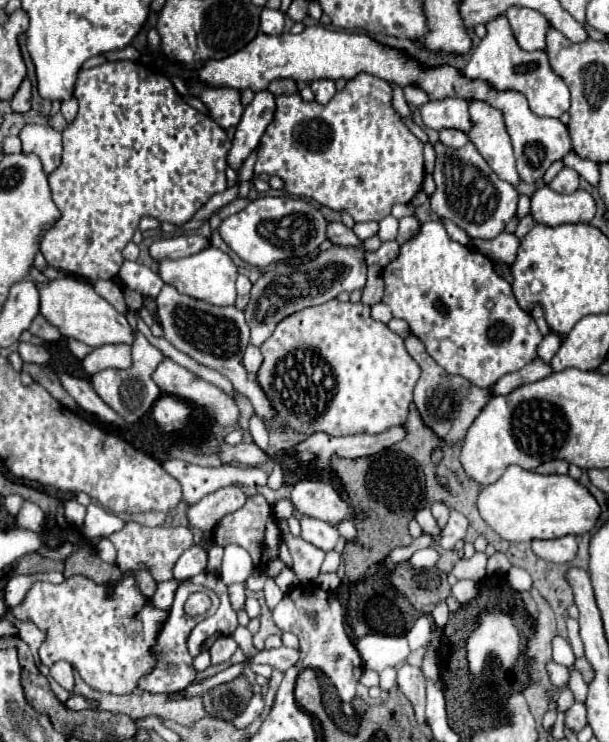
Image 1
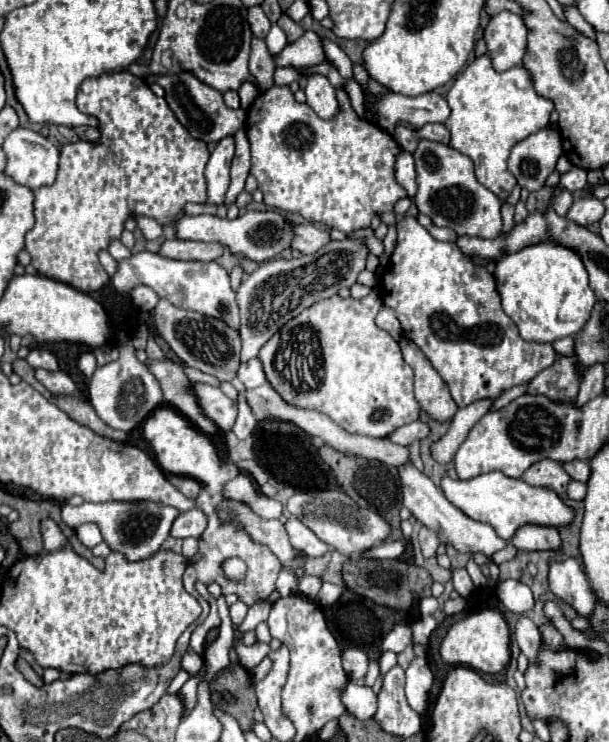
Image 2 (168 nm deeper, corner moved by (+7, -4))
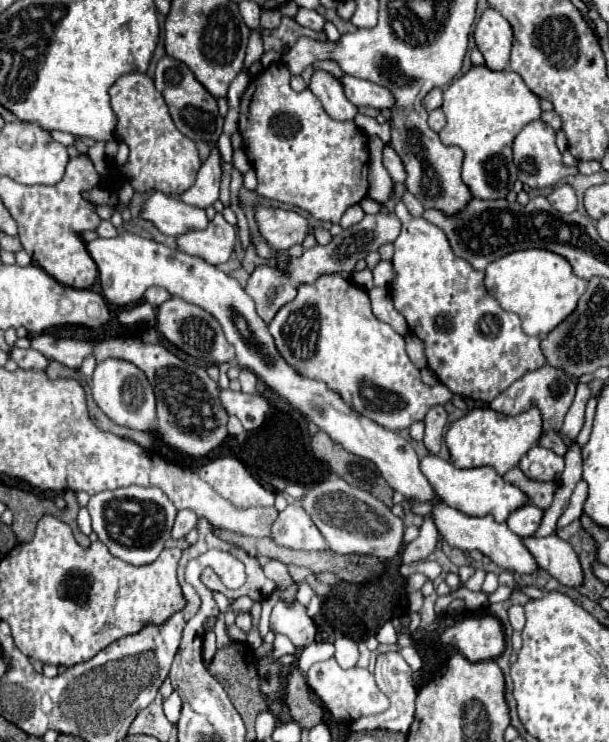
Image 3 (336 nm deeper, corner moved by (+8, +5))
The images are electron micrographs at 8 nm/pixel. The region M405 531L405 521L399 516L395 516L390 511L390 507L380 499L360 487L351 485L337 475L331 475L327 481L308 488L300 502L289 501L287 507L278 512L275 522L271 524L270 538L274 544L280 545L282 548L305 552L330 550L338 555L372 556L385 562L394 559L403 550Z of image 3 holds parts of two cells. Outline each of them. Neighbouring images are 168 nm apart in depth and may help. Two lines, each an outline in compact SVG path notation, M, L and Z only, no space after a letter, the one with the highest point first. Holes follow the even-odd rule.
M331 475L327 481L308 488L300 505L325 538L328 550L333 553L372 556L385 562L394 559L403 550L405 521L395 516L380 499L337 475Z
M289 501L271 524L270 538L282 548L317 552L328 550L325 538L300 502Z

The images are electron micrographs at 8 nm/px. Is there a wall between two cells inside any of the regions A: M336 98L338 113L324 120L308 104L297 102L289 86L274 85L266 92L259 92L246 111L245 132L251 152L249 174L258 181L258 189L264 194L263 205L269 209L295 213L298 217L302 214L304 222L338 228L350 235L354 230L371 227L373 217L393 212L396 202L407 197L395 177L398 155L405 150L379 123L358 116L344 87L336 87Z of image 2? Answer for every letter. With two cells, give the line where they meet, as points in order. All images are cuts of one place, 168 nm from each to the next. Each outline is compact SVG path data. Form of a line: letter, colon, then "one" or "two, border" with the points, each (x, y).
A: one

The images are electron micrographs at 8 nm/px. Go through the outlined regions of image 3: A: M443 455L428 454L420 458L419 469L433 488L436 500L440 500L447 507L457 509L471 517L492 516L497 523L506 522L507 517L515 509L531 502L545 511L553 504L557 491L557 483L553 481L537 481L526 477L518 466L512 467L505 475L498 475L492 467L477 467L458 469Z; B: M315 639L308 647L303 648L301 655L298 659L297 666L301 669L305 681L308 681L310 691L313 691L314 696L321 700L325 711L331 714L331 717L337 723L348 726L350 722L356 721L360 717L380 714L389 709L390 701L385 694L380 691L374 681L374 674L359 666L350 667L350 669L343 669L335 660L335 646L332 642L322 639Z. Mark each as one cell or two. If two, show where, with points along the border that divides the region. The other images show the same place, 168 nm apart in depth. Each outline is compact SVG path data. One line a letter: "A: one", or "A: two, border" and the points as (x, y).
A: two, border (502, 475), (508, 482), (516, 486), (529, 501)
B: two, border (334, 656), (317, 660), (307, 670), (306, 676), (308, 680)

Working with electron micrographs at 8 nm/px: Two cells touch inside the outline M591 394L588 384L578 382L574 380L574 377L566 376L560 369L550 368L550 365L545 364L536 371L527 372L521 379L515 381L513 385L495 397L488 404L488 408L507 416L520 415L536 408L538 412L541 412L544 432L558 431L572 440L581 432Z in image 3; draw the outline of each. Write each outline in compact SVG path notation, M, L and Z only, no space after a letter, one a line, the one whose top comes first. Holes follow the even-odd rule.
M545 364L536 371L527 372L521 379L515 381L513 385L495 397L488 404L488 408L507 416L520 415L536 408L538 412L541 412L544 432L558 431L559 433L575 398L577 384L578 381L574 380L574 377L566 376L560 369L550 368L550 365Z
M578 382L576 386L576 395L568 410L560 434L568 438L577 438L584 424L584 415L586 415L586 406L591 398L591 390L588 384Z

